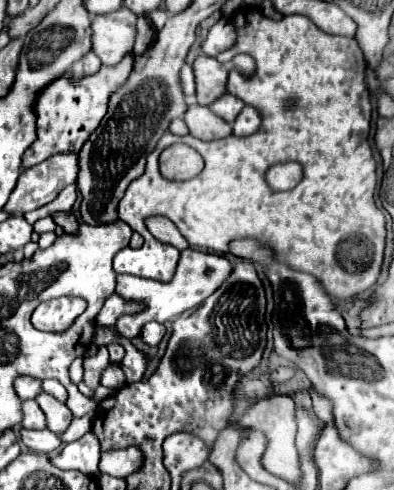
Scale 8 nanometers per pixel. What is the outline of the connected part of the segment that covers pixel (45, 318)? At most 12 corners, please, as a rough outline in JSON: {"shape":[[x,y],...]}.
{"shape":[[59,297],[41,303],[31,321],[41,331],[61,331],[86,302]]}

